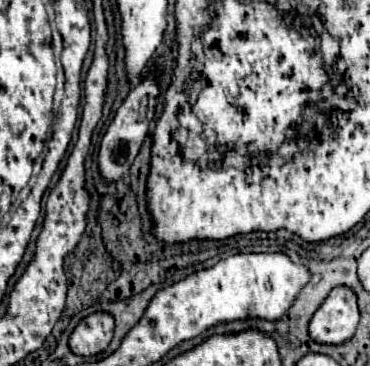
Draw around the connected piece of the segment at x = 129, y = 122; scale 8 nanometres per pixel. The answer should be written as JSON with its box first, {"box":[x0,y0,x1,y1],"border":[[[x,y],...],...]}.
{"box":[98,74,160,182],"border":[[[150,74],[150,76],[146,76],[144,82],[136,84],[130,90],[126,100],[118,108],[112,124],[108,126],[108,130],[100,142],[100,152],[98,152],[98,170],[106,182],[116,182],[132,166],[132,162],[134,162],[134,158],[136,158],[136,154],[138,154],[138,150],[146,138],[150,120],[154,118],[154,106],[156,106],[158,94],[160,94],[160,88],[156,82],[156,74]]]}

